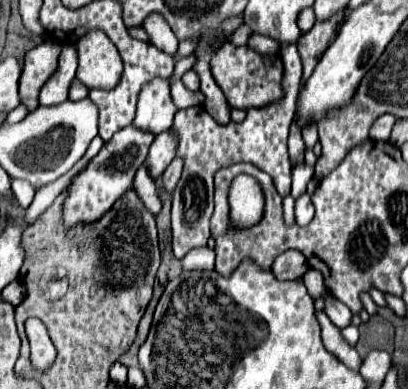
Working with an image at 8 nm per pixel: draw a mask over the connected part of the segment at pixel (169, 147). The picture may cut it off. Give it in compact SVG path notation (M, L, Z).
M164 131L150 145L150 151L146 157L146 167L150 169L150 175L154 177L154 181L162 177L164 169L170 165L170 161L176 155L176 141L174 139L176 137L170 131Z

